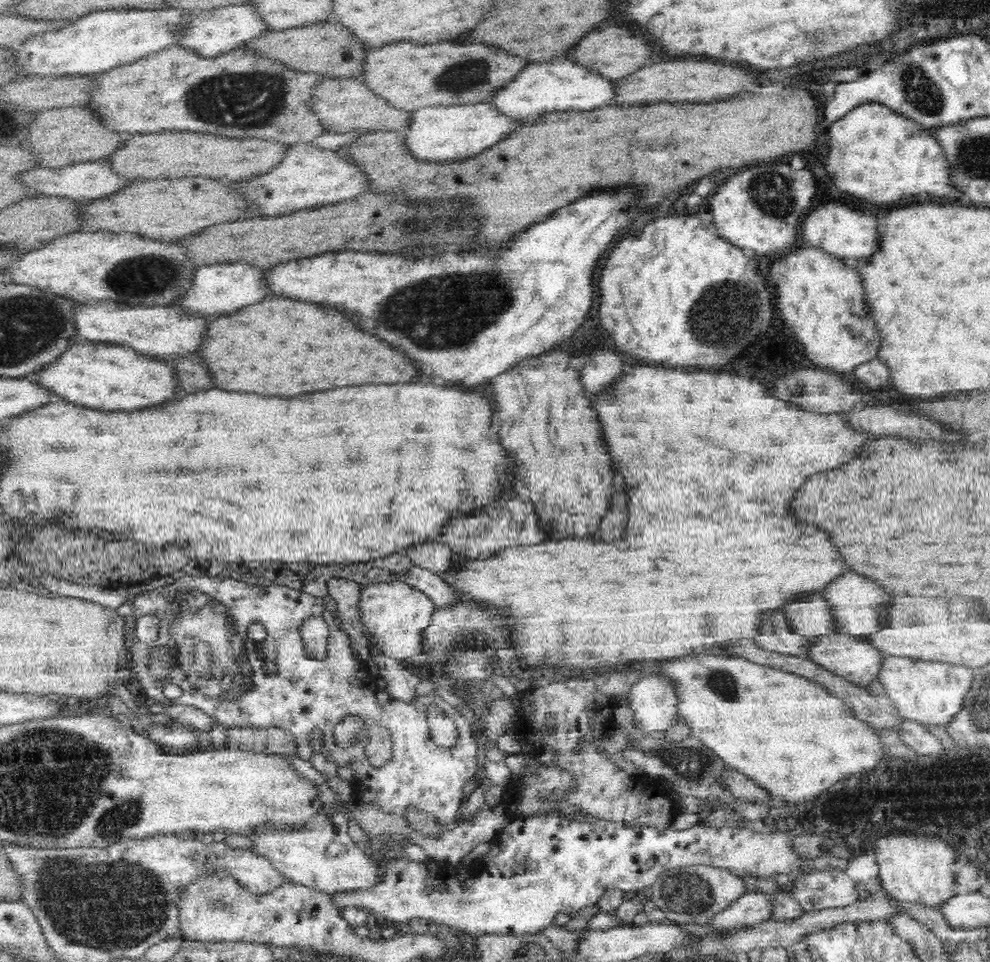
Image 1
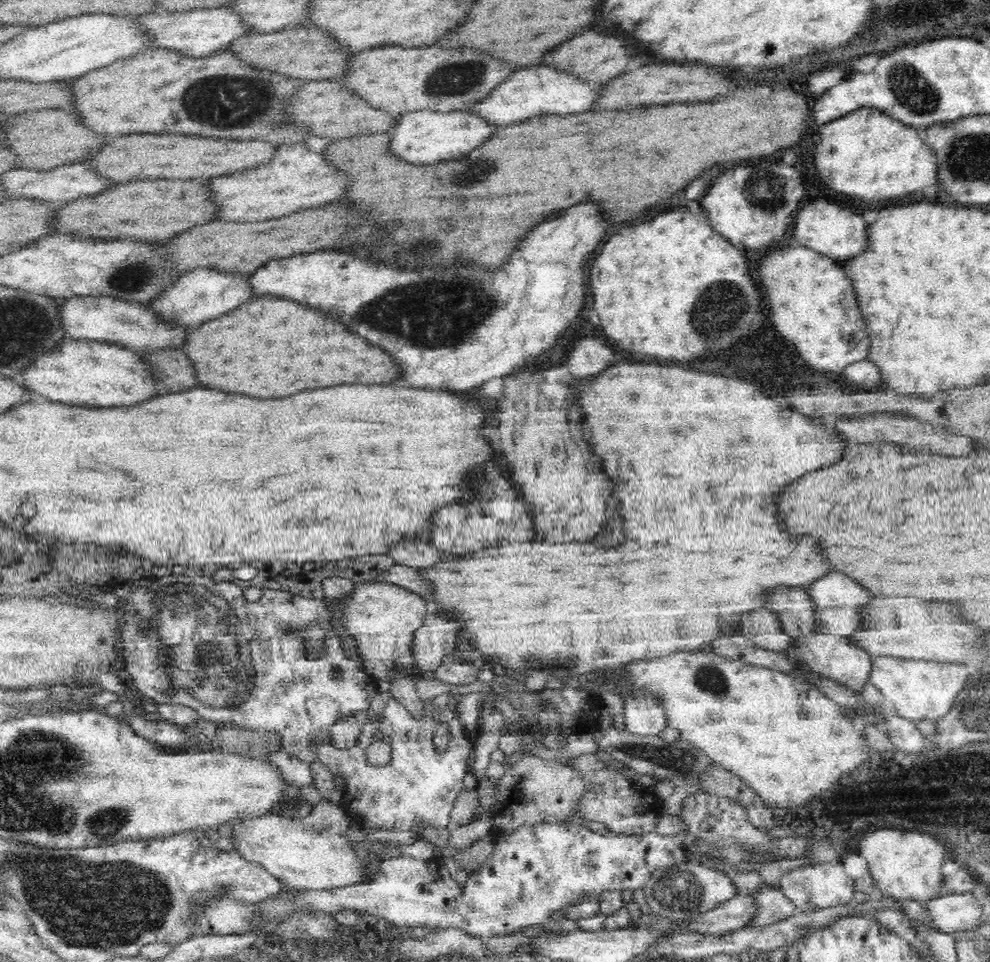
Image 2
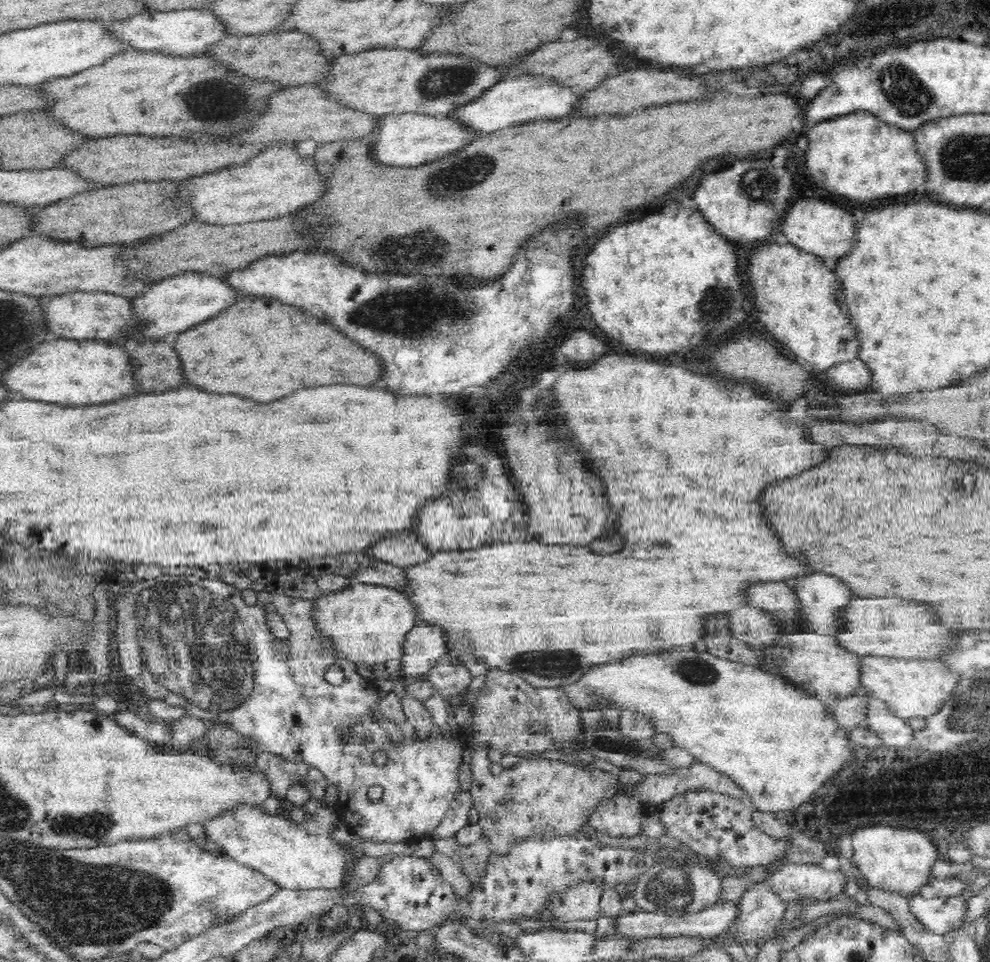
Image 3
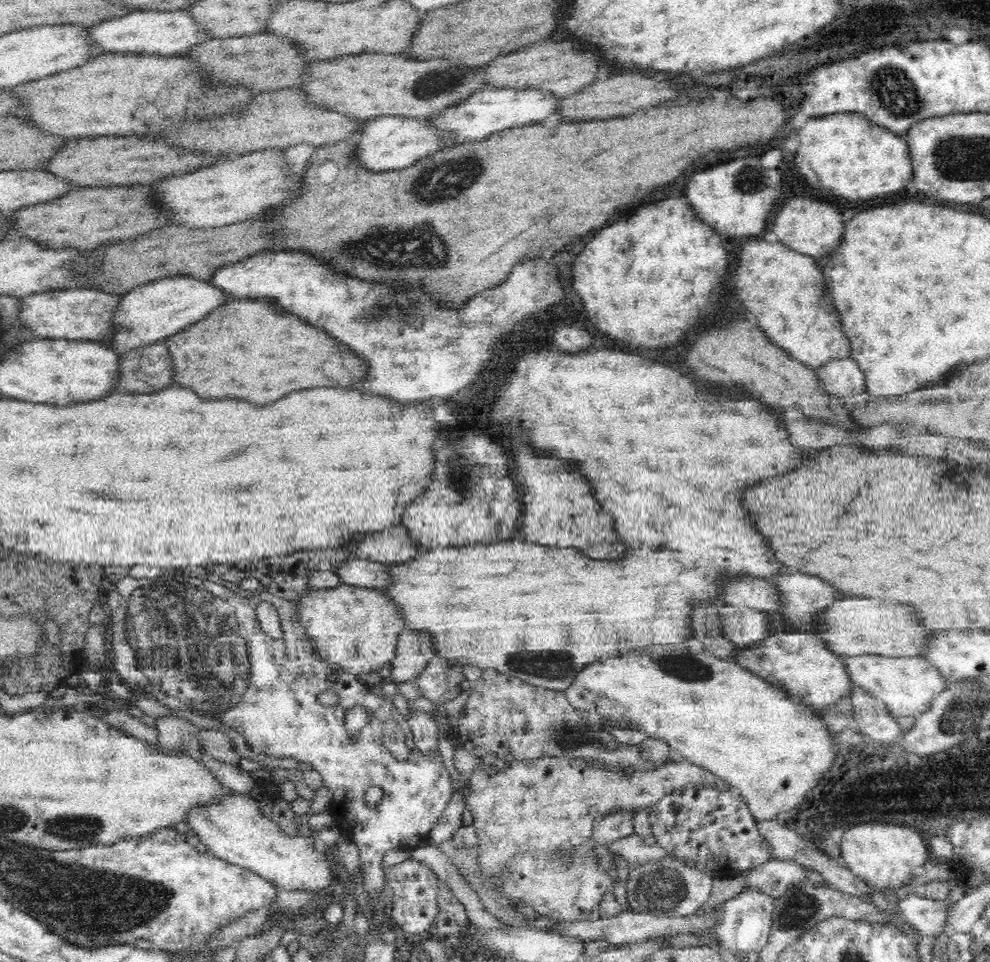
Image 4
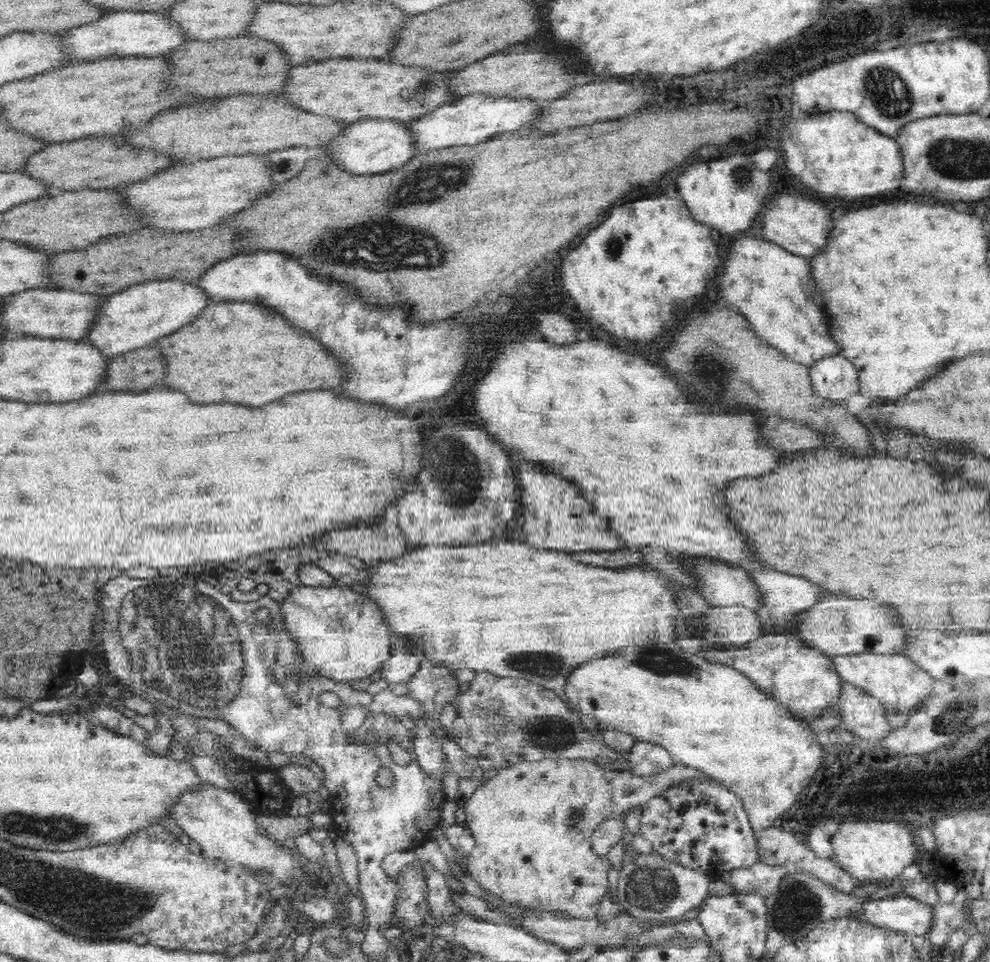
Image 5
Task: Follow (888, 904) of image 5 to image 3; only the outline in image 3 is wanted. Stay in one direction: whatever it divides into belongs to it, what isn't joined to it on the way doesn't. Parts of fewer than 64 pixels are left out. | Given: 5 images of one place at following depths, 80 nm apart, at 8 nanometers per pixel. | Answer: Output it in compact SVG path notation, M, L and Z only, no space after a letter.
M919 895L914 898L909 898L910 911L914 913L917 920L922 922L929 932L934 932L938 935L947 935L951 931L958 933L964 930L964 926L968 926L969 917L969 898L966 896L952 896L952 898L944 898L944 896L938 896L937 898L928 898L925 900Z

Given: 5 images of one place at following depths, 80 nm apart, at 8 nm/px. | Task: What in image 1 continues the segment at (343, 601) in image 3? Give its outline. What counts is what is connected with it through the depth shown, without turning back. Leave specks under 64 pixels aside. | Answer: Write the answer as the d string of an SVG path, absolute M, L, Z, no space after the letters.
M404 581L362 585L360 609L364 633L368 638L374 637L380 649L392 658L404 661L412 656L424 655L424 636L432 624L432 614L436 608L436 603L428 594Z

